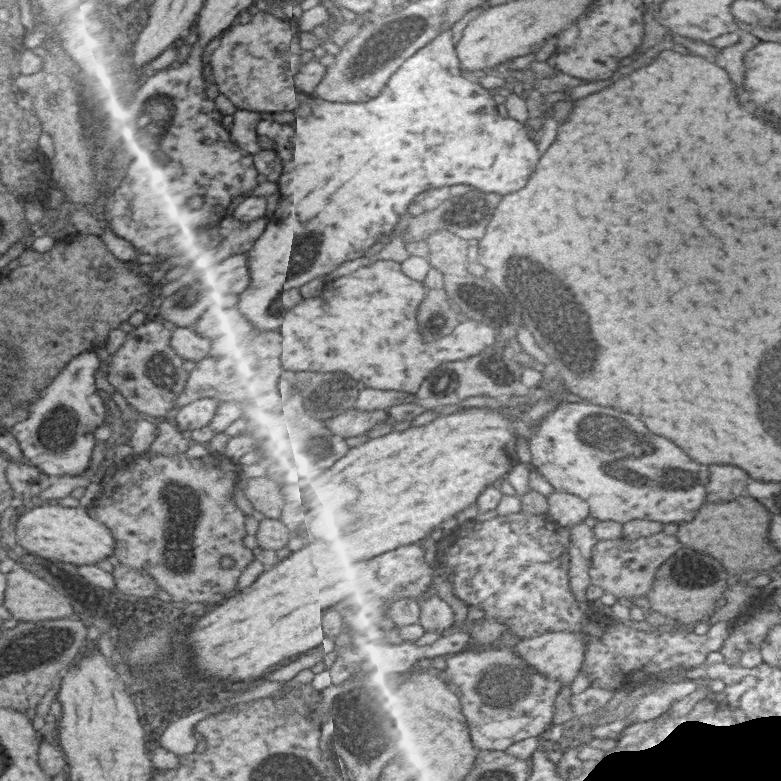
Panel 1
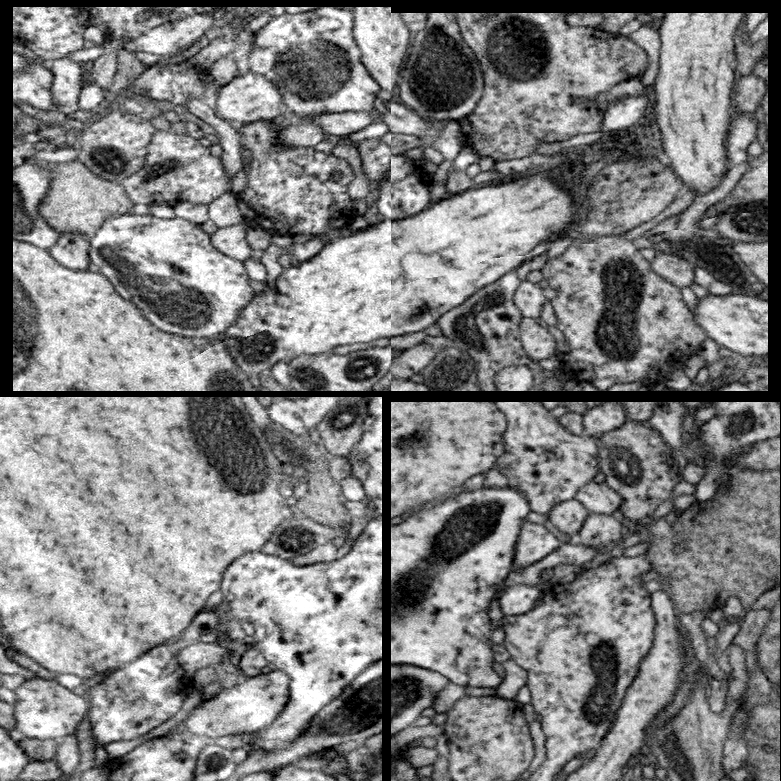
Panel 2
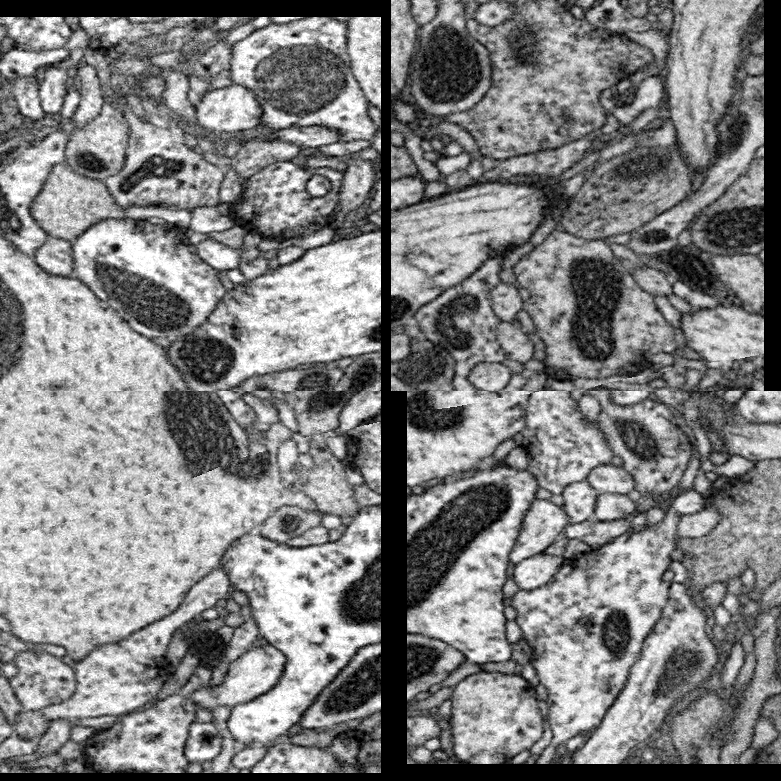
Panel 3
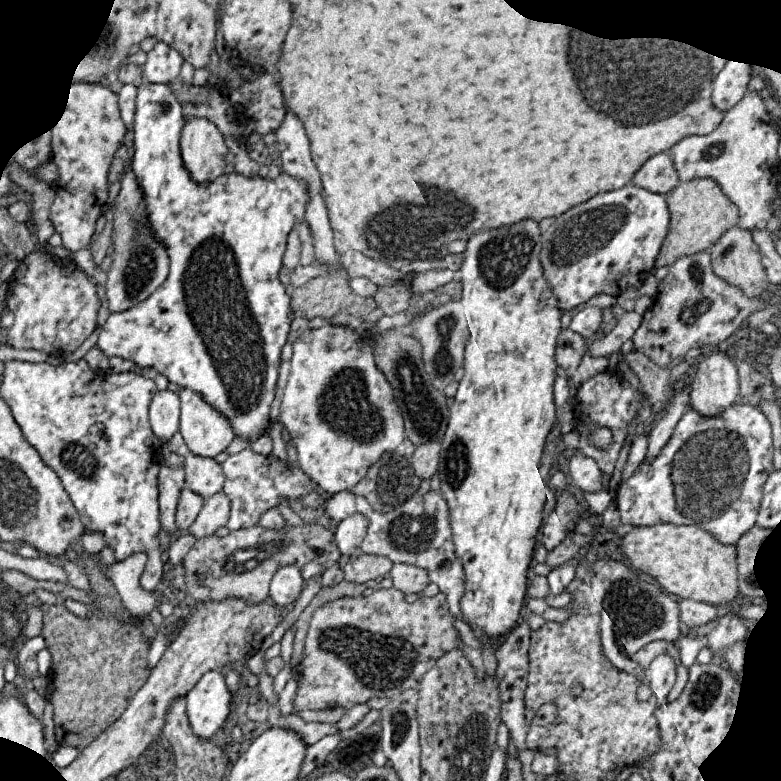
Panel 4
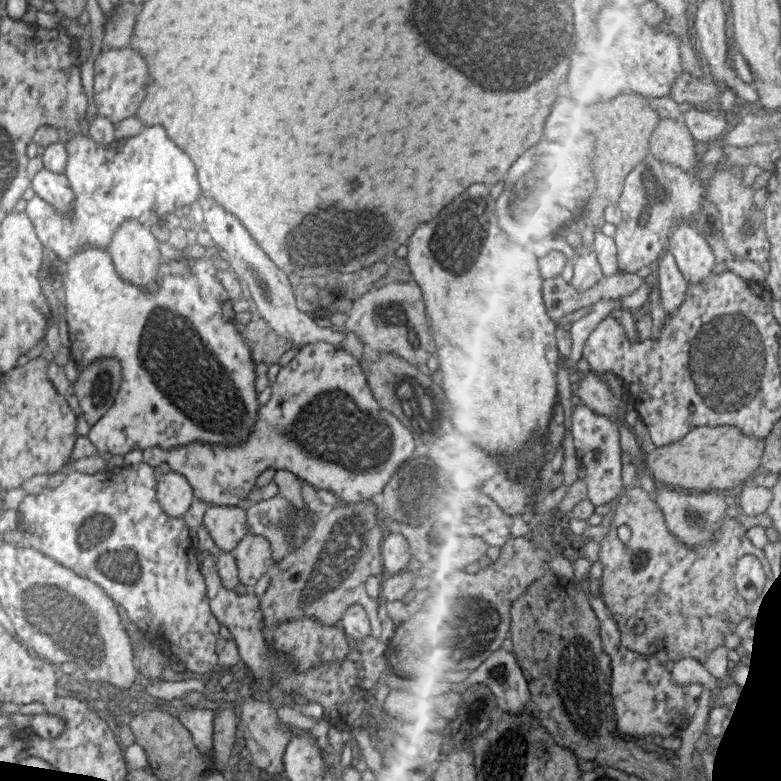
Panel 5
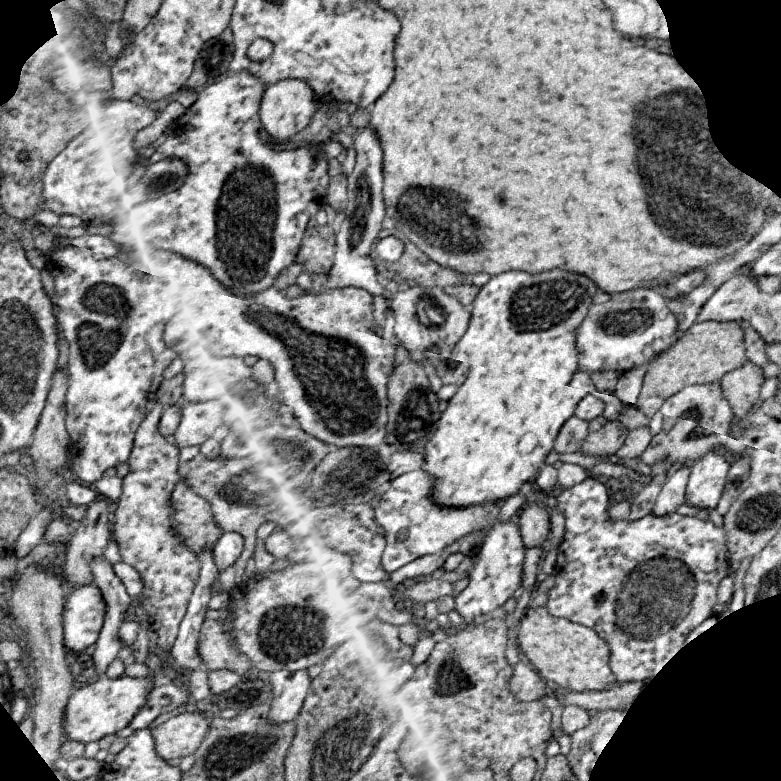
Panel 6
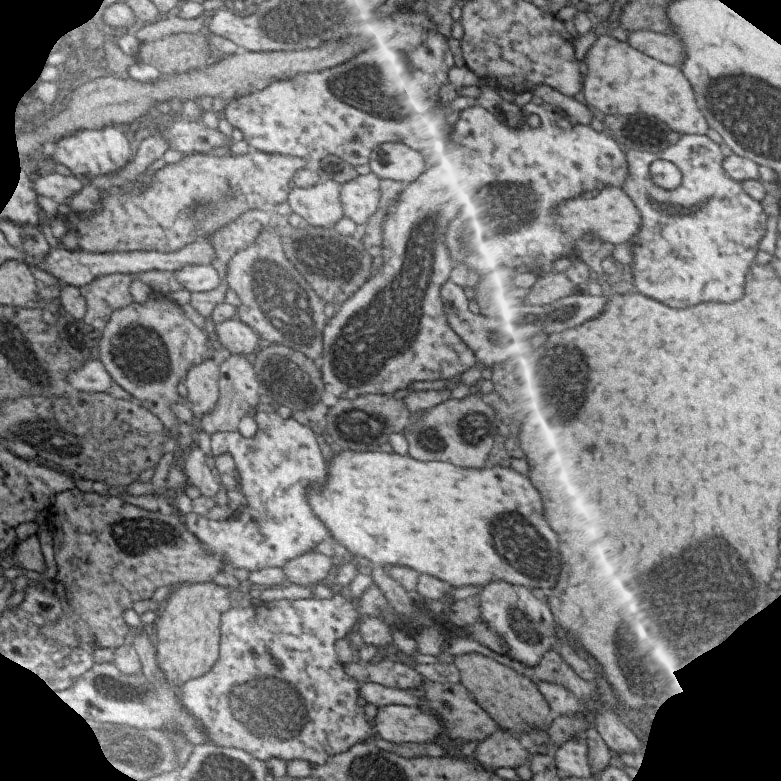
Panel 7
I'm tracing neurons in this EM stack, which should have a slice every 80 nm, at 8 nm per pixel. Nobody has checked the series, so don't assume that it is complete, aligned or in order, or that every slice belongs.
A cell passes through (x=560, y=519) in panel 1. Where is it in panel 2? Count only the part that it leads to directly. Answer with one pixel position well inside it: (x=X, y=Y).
(x=232, y=240)

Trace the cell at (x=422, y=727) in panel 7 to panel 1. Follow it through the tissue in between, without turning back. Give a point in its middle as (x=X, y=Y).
(x=556, y=654)

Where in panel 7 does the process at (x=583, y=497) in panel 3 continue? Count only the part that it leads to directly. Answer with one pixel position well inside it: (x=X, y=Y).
(x=360, y=198)

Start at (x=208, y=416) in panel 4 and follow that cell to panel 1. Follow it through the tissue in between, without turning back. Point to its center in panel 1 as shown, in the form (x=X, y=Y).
(x=227, y=274)

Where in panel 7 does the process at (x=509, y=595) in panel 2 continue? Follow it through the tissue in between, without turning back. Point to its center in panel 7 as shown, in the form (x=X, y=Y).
(x=396, y=160)

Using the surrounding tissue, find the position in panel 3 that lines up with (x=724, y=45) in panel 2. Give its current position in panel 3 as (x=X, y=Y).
(x=732, y=48)

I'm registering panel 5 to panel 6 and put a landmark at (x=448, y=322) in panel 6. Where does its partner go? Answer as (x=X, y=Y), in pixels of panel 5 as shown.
(x=402, y=309)

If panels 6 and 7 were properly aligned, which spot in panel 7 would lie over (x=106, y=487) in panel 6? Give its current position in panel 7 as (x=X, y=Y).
(x=226, y=138)

